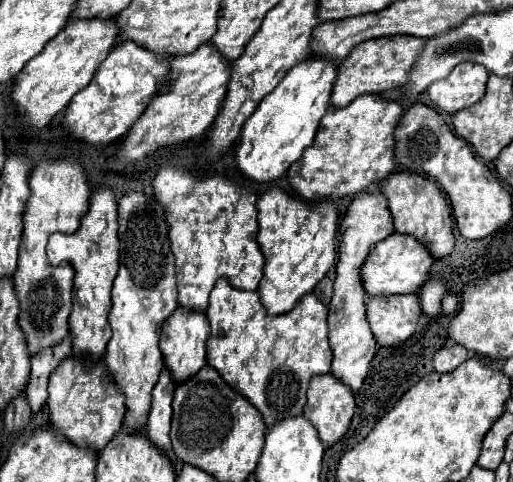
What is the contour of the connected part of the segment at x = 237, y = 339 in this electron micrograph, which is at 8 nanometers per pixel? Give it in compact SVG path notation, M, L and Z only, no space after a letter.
M219 279L205 311L211 325L207 361L261 411L267 427L271 427L281 417L301 415L309 379L331 369L333 353L327 341L327 313L329 309L321 299L315 293L307 293L289 313L269 315L257 291L239 291L229 281Z

